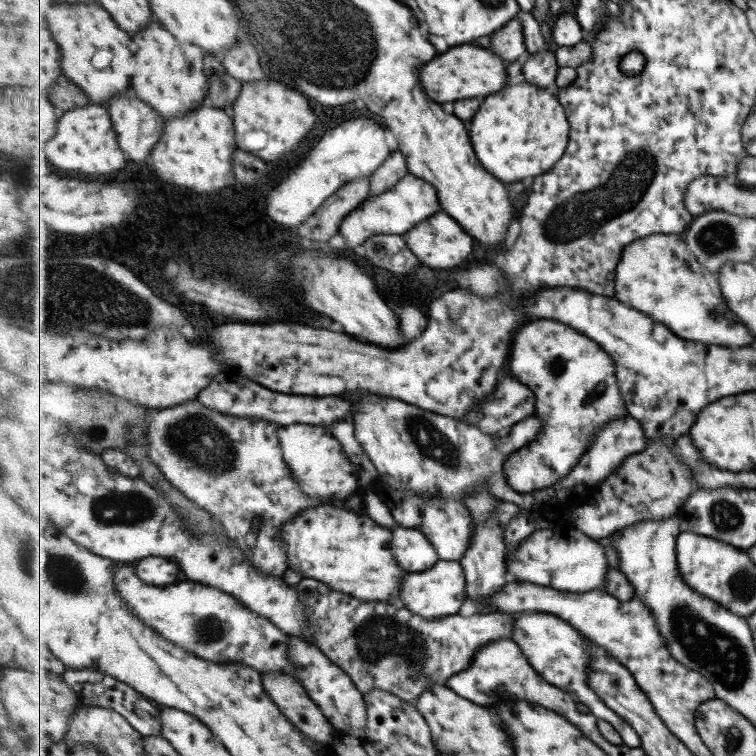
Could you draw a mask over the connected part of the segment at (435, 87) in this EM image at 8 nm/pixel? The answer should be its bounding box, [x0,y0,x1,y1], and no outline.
[421,46,507,102]

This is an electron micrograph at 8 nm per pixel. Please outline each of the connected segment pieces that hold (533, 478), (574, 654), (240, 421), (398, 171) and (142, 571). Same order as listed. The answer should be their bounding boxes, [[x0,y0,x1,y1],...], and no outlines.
[[505,319,630,492],[513,612,642,748],[146,398,325,576],[368,149,409,198],[135,556,185,585]]

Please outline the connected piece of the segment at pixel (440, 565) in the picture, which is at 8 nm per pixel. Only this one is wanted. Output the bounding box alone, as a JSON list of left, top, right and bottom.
[397,560,468,619]

